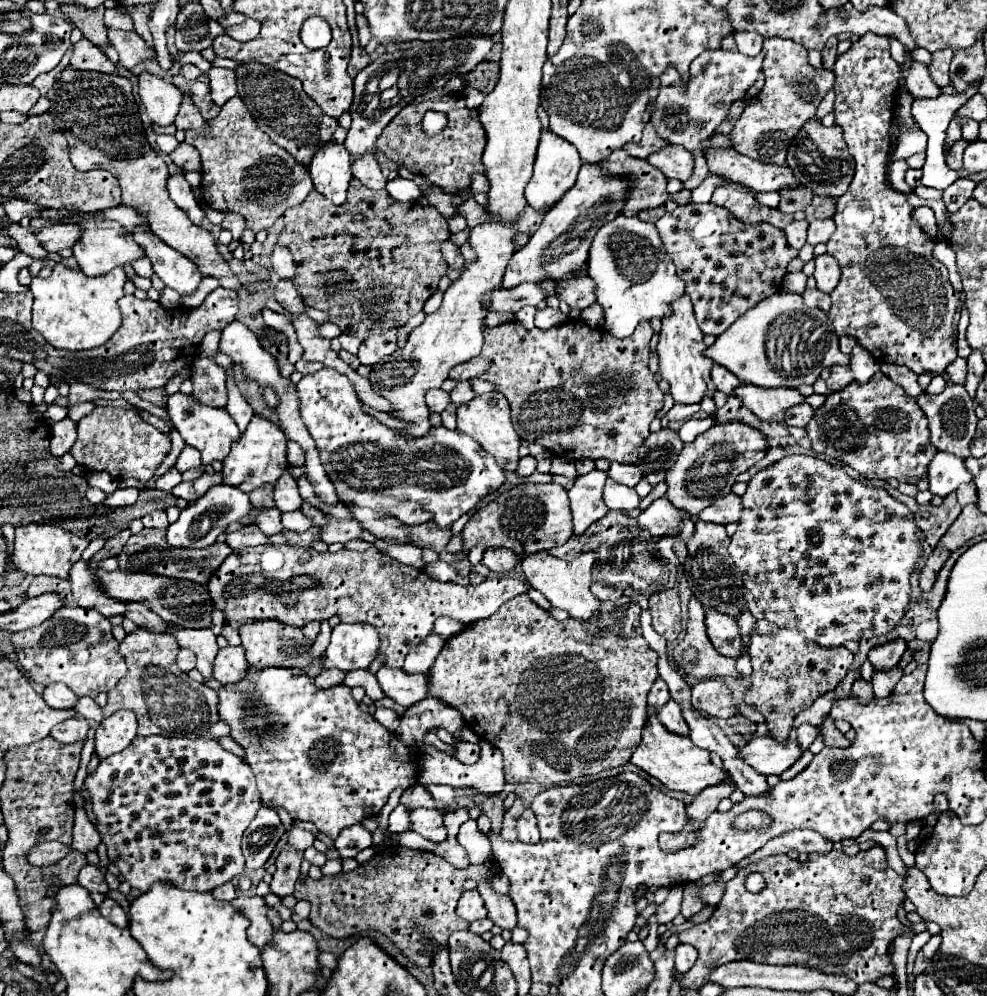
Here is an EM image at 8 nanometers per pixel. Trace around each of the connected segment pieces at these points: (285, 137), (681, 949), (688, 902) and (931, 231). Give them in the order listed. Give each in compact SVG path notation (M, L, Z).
M242 63L236 67L238 77L238 95L244 99L244 105L260 125L260 129L272 137L272 141L284 147L300 163L310 163L312 155L332 139L332 133L338 129L338 119L332 119L320 111L320 107L306 95L300 79L272 71L260 63Z
M682 943L676 947L676 971L688 973L696 963L696 959L698 959L698 953L694 951L694 947L682 945Z
M684 885L684 901L682 901L682 915L686 917L686 919L690 919L690 917L694 917L698 911L702 911L706 905L700 901L700 899L696 899L696 893L698 891L698 887L694 887L694 885Z
M918 207L914 213L912 213L912 219L922 227L922 231L932 237L932 241L938 241L938 225L936 225L936 219L934 219L934 211L930 207Z

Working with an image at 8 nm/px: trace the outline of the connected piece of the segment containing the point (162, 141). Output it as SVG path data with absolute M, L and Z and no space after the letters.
M158 135L158 137L156 137L156 143L158 143L160 151L166 153L166 155L170 155L170 153L178 147L178 141L176 141L174 135Z

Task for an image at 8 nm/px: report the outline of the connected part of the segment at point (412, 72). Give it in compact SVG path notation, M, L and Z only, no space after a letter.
M492 35L454 37L444 41L422 43L366 65L354 79L354 99L350 105L352 127L344 141L346 149L350 151L350 157L354 159L364 151L374 151L378 135L390 123L390 119L396 117L400 109L404 109L412 99L416 99L416 95L424 95L424 91L432 89L442 89L452 77L464 77L466 73L470 73L478 63L486 59L492 45Z

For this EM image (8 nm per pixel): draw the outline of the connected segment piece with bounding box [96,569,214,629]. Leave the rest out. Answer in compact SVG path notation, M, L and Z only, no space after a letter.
M96 571L100 577L100 585L108 595L116 597L118 601L138 601L146 605L150 611L160 615L164 621L178 625L178 627L210 627L210 615L214 611L210 593L206 585L198 583L188 583L186 579L168 579L162 575L152 575L152 573L128 573L128 571Z

